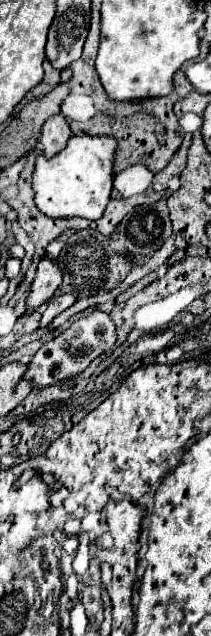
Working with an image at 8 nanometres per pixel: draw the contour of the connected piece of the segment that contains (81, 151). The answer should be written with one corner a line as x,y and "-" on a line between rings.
72,135
68,145
54,157
36,157
32,173
32,189
36,207
48,217
84,217
98,221
110,201
114,181
114,153
116,139
106,135

